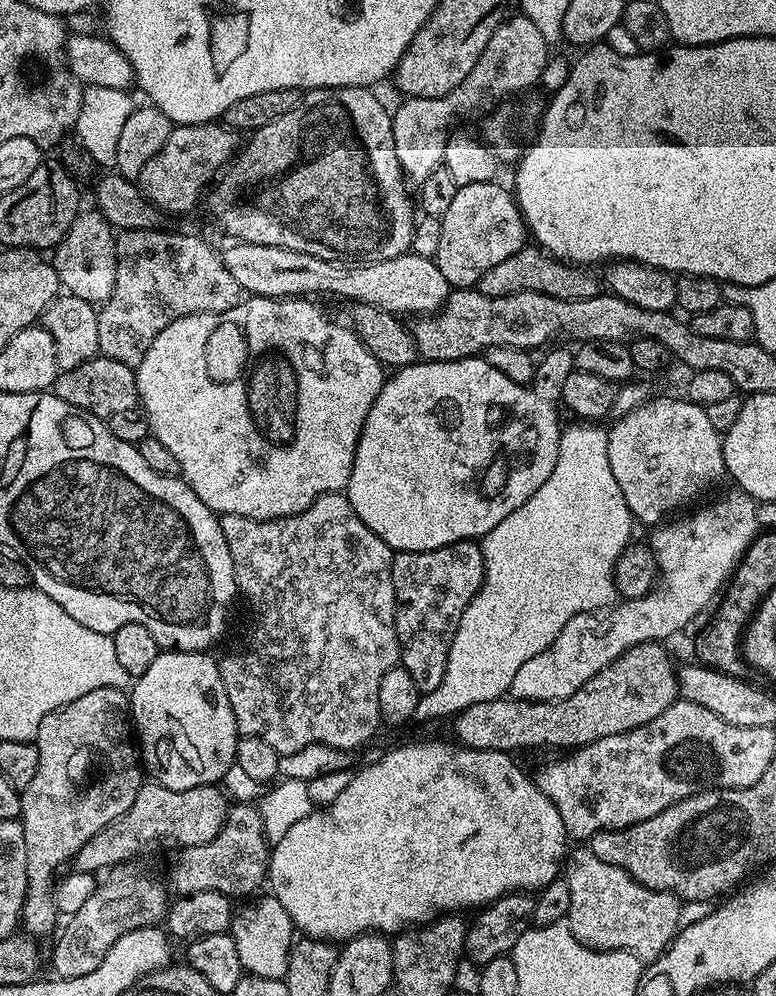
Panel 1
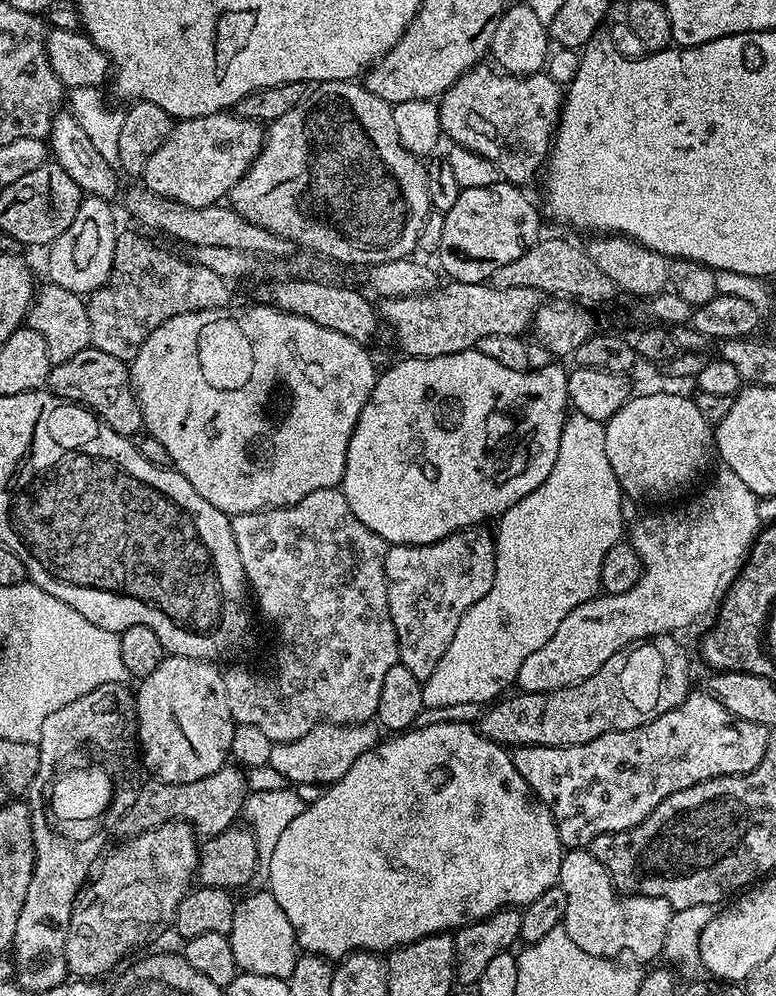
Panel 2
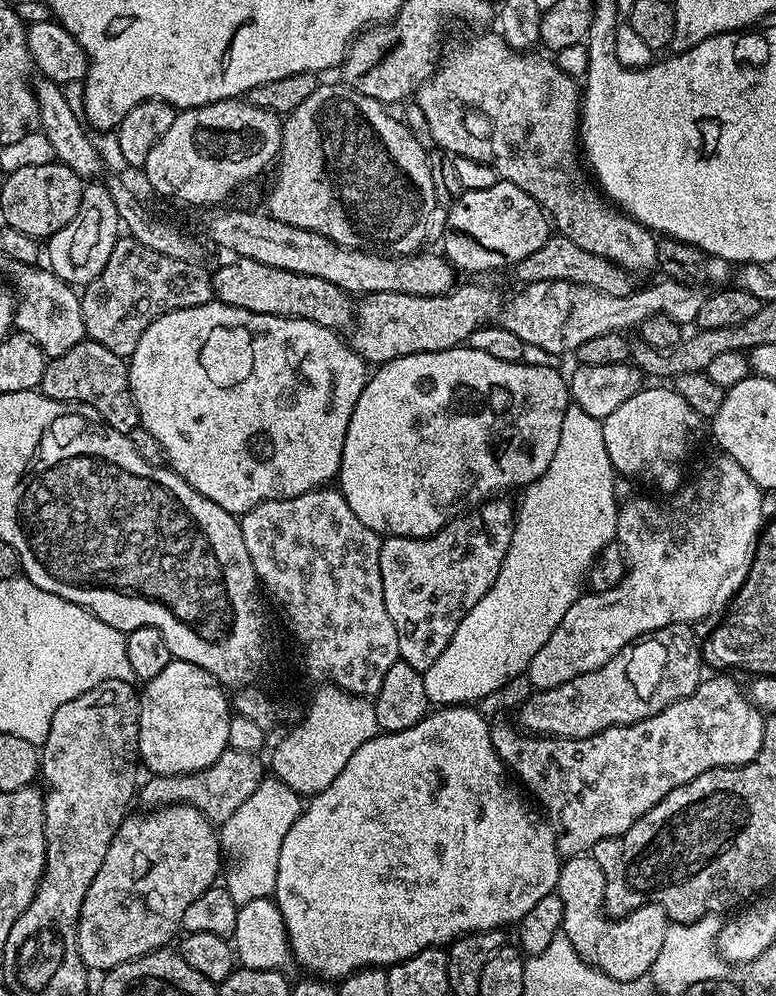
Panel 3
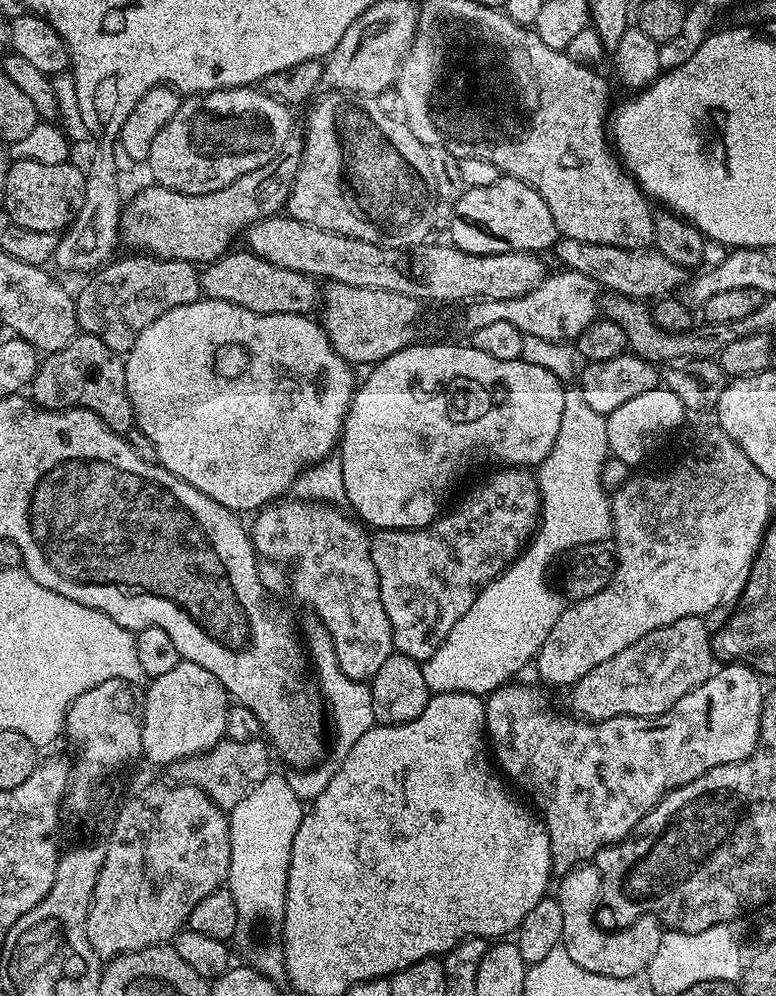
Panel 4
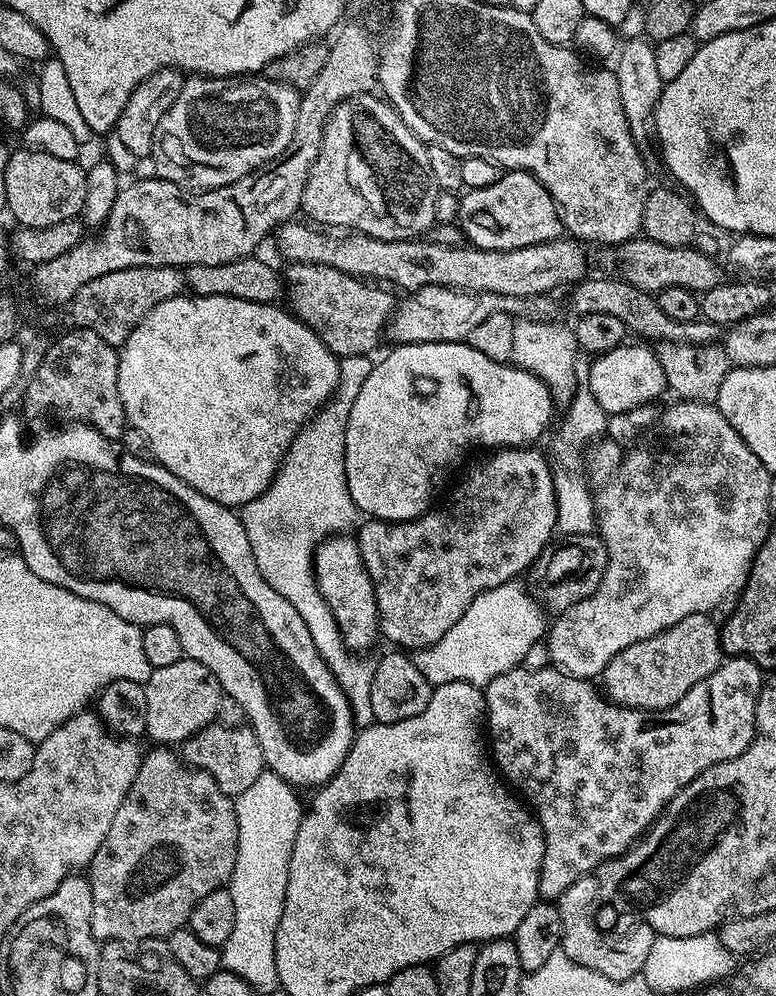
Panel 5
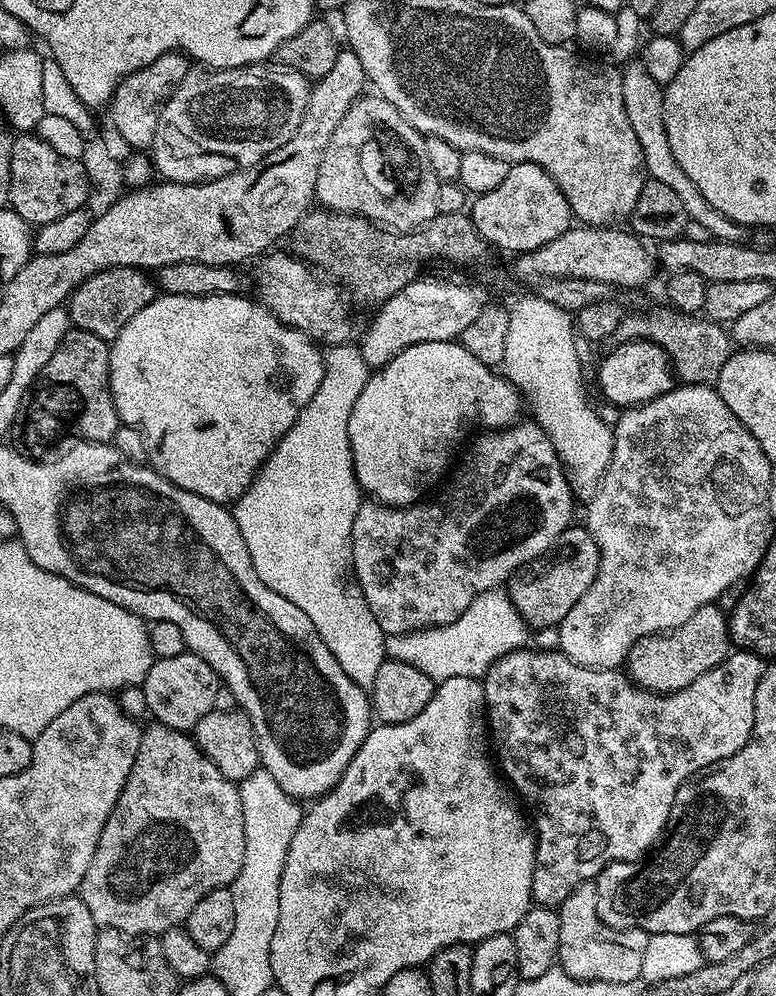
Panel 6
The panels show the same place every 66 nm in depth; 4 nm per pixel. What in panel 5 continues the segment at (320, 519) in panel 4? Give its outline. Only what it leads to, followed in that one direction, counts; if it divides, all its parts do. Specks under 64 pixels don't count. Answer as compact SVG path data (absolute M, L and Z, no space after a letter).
M337 534L316 545L314 571L322 598L330 606L349 652L361 654L360 652L366 651L367 648L374 647L376 640L381 639L380 611L374 586L370 582L370 574L362 562L356 536Z

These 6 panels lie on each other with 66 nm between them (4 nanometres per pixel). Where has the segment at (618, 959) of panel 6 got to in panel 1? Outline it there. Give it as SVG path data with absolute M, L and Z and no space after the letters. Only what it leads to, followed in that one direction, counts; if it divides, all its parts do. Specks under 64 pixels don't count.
M584 846L573 847L567 853L562 878L570 886L570 910L566 923L574 938L578 938L578 942L587 948L599 948L605 952L629 952L641 962L651 962L657 960L676 939L676 933L681 927L682 901L673 892L659 892L642 886L637 880L630 878L626 870L610 866L610 862L602 862L598 854Z

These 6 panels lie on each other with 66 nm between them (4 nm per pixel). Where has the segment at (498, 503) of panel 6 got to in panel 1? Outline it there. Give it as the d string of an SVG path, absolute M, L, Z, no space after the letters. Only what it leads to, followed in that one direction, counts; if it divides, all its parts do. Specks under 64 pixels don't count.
M459 540L438 550L396 552L392 558L392 577L396 595L396 633L400 643L400 664L412 675L418 690L423 694L434 690L434 686L442 682L458 622L484 581L484 549L475 540Z

